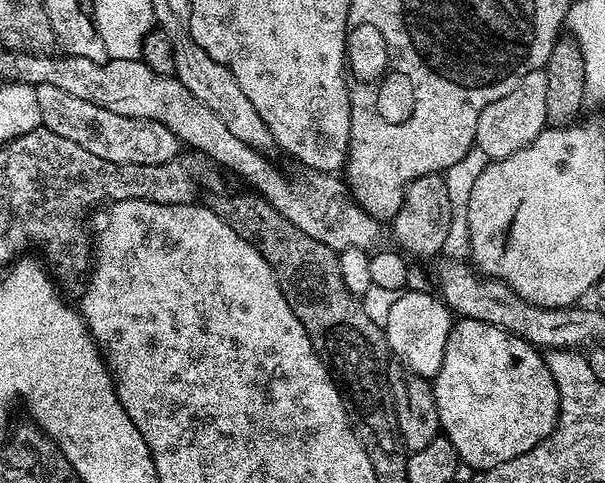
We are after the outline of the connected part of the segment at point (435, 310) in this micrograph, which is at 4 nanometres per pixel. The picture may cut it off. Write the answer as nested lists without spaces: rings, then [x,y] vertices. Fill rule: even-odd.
[[[410,291],[400,292],[390,307],[383,326],[384,337],[389,353],[399,363],[431,382],[435,380],[438,370],[442,370],[442,354],[446,354],[446,338],[452,329],[454,316],[439,295]]]

